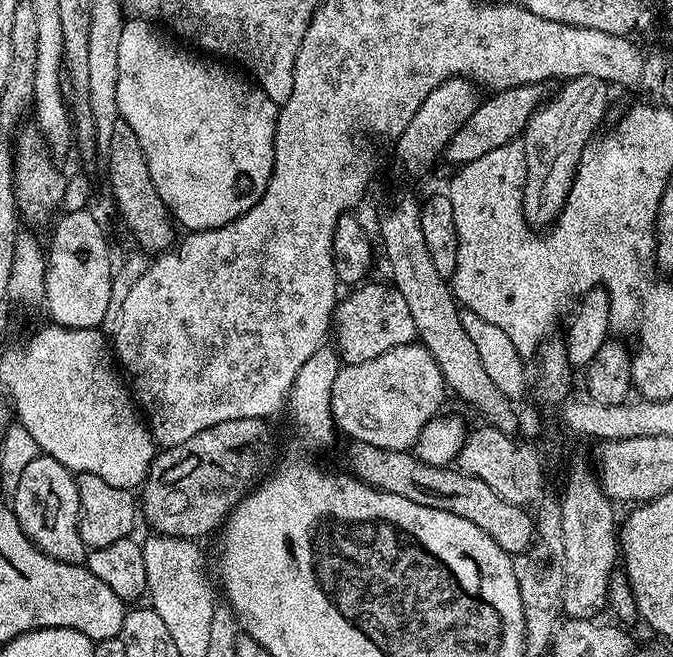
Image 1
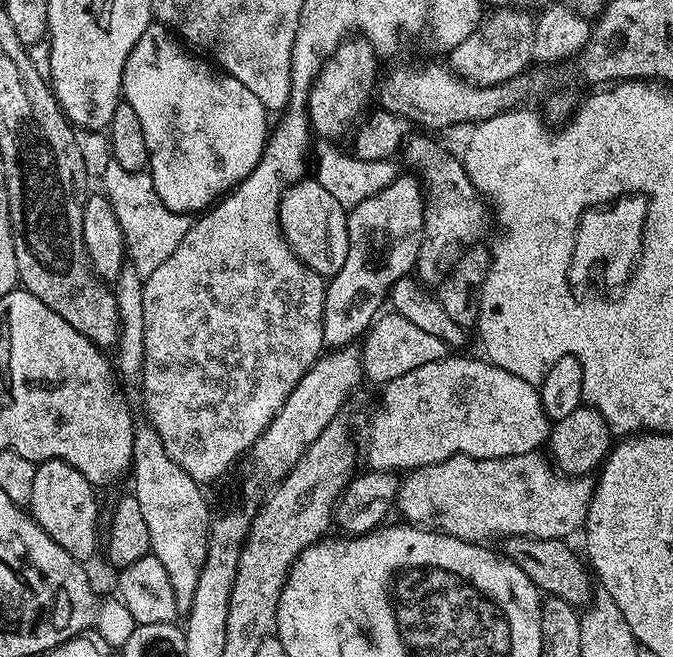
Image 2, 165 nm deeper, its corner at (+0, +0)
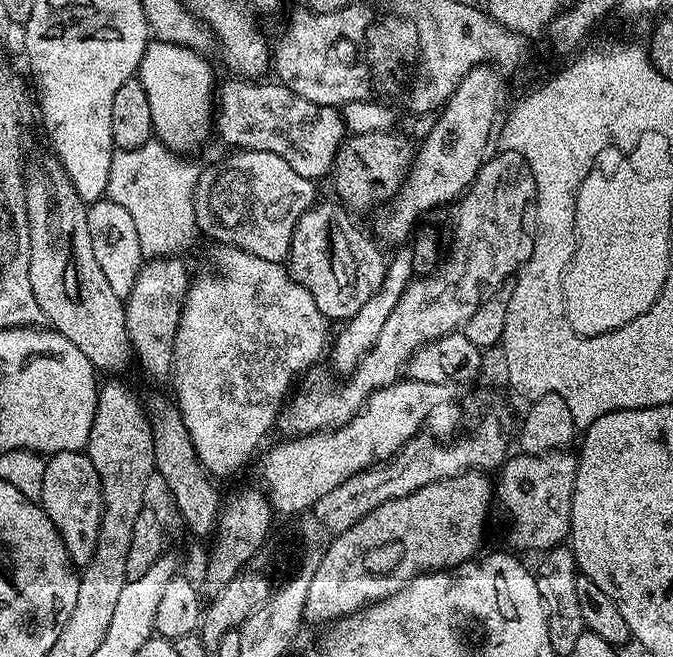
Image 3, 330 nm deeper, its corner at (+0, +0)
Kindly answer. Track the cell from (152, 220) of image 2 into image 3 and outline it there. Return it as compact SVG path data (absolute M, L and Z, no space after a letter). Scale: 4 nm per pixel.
M155 138L144 147L113 151L106 194L134 219L139 249L146 260L177 255L198 236L196 186L201 171Z

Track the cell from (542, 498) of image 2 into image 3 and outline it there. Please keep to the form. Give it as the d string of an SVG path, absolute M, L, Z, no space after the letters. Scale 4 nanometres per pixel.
M479 471L435 480L410 494L378 506L357 524L350 526L350 530L335 533L327 541L325 557L314 574L306 597L303 619L308 624L331 625L343 616L355 616L365 606L401 592L415 576L433 570L451 570L460 564L469 563L481 551L479 548L484 540L484 527L488 524L488 511L492 504L494 508L494 484L488 479L485 473Z

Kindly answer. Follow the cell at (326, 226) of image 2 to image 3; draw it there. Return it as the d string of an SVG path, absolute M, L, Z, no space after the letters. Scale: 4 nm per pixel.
M247 150L234 154L200 173L196 186L199 231L219 245L246 250L275 264L283 263L291 255L297 221L317 201L315 181L295 174L278 154Z

